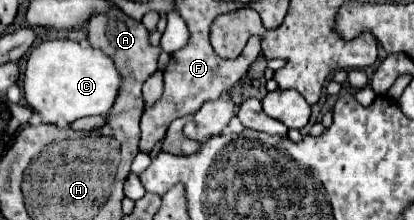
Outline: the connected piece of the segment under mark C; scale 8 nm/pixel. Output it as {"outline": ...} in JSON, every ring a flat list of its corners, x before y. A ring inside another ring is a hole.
{"outline":[[52,40,52,42,42,42,38,48,30,52,22,86,24,86,24,96,26,96,28,106,36,110,44,122,72,124,74,120,84,118,84,116,98,116,98,114,106,116,118,98,122,80,120,80,116,64,102,50,92,48,92,46,84,48,74,40]]}

